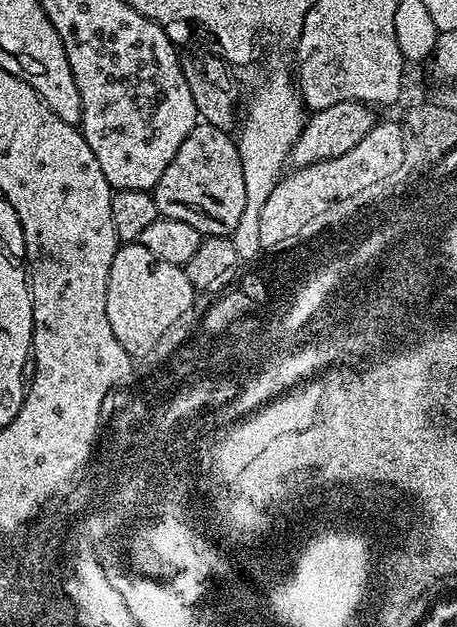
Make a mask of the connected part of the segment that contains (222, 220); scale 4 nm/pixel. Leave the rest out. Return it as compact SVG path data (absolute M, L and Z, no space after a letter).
M205 122L197 123L190 134L186 134L186 142L178 146L178 154L170 158L170 166L162 170L162 178L158 178L154 189L156 210L163 219L187 222L200 232L201 237L231 237L242 218L242 210L246 210L246 181L242 179L242 158L237 141L230 137L227 131Z

